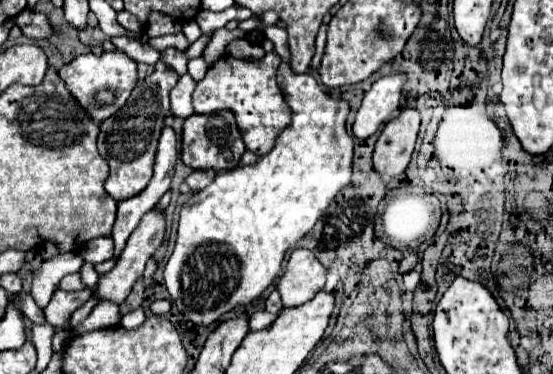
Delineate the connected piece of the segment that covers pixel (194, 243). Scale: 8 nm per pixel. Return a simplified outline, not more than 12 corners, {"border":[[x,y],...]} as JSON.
{"border":[[286,74],[293,122],[181,208],[165,266],[195,326],[255,302],[351,180],[349,104]]}

